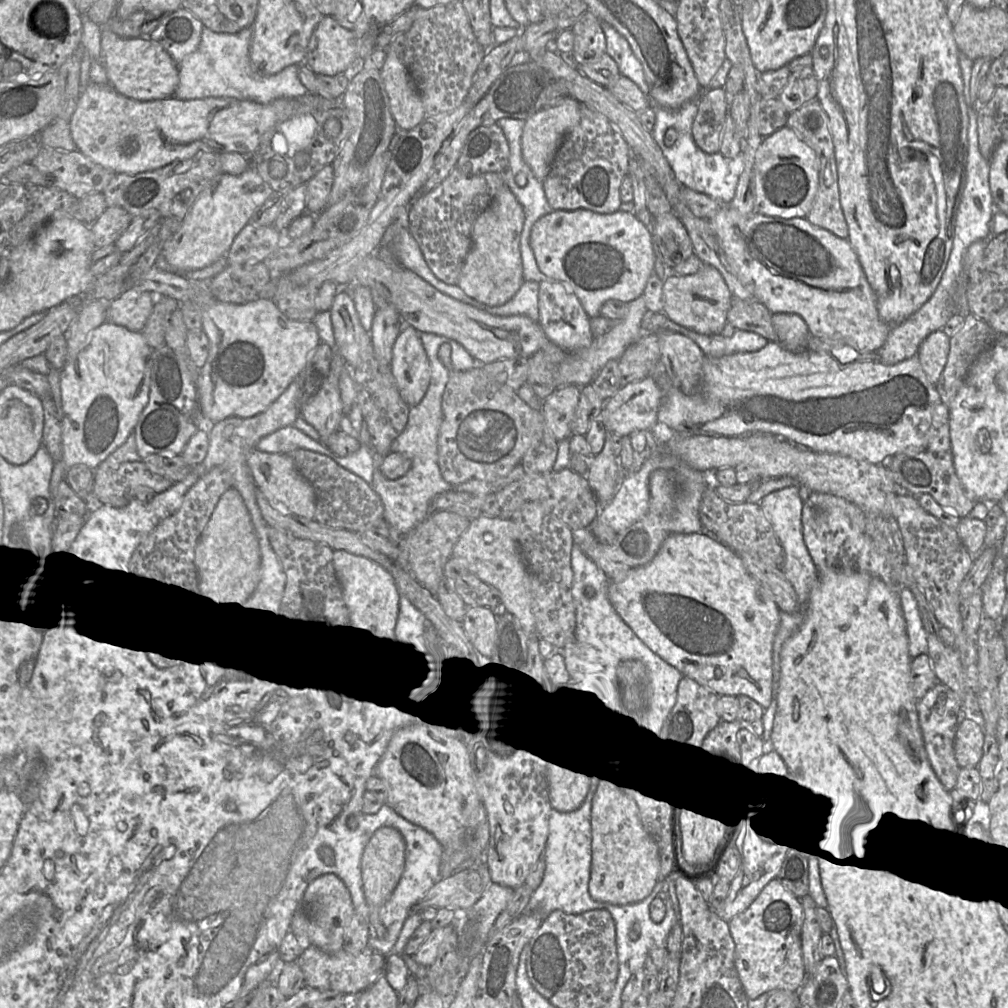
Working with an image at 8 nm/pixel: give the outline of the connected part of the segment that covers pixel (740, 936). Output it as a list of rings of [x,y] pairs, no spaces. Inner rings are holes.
[[[777,877],[763,888],[745,911],[728,922],[735,943],[735,967],[748,999],[777,989],[799,991],[807,977],[801,949],[803,921],[800,899]]]

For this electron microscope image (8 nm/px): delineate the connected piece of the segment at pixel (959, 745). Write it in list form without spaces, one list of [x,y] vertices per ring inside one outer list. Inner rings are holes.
[[[965,718],[959,725],[954,740],[955,758],[960,768],[977,768],[983,756],[984,727]]]

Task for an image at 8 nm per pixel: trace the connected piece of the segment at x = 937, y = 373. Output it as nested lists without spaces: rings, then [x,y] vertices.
[[[942,330],[929,334],[919,346],[917,356],[930,383],[941,377],[950,349],[950,337]]]

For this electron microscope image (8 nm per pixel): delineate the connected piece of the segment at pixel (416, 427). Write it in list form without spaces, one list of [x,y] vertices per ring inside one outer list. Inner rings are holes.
[[[420,333],[419,337],[430,362],[431,378],[429,387],[422,401],[417,406],[410,408],[407,426],[390,448],[390,453],[400,453],[411,460],[411,467],[408,472],[396,480],[389,480],[383,476],[380,466],[384,457],[374,449],[364,420],[361,424],[359,436],[357,436],[357,439],[361,442],[358,451],[346,457],[334,454],[333,460],[342,468],[362,478],[366,483],[368,483],[367,475],[372,475],[372,467],[374,467],[371,487],[383,503],[384,520],[402,537],[407,535],[430,515],[430,504],[437,494],[454,491],[468,492],[475,495],[488,495],[498,492],[508,484],[521,479],[525,473],[520,463],[505,478],[494,482],[471,479],[460,484],[450,484],[443,479],[438,466],[437,449],[439,429],[443,420],[443,392],[452,372],[469,370],[483,364],[478,364],[476,359],[461,344],[452,339],[432,333]],[[444,343],[451,346],[450,369],[444,366],[438,357],[439,347]]]

